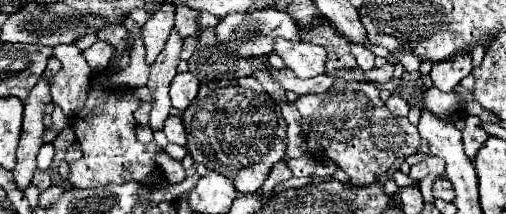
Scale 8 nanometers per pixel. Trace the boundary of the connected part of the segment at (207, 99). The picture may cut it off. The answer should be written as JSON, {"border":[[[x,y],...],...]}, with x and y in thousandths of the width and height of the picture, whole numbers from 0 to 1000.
{"border":[[[397,393],[389,458],[358,551],[374,645],[370,701],[381,748],[457,832],[476,907],[508,897],[540,766],[563,738],[567,579],[528,430],[504,430],[472,393]]]}

